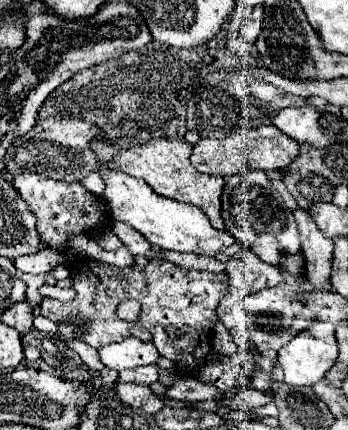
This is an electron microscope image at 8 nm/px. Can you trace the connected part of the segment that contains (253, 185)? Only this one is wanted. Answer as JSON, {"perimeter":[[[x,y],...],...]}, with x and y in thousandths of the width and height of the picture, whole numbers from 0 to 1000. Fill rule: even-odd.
{"perimeter":[[[718,398],[695,407],[649,412],[638,440],[638,509],[649,537],[678,551],[707,579],[736,588],[759,612],[805,616],[805,598],[845,593],[862,584],[862,551],[856,523],[839,491],[816,477],[805,449],[782,435],[776,416],[753,398]]]}

